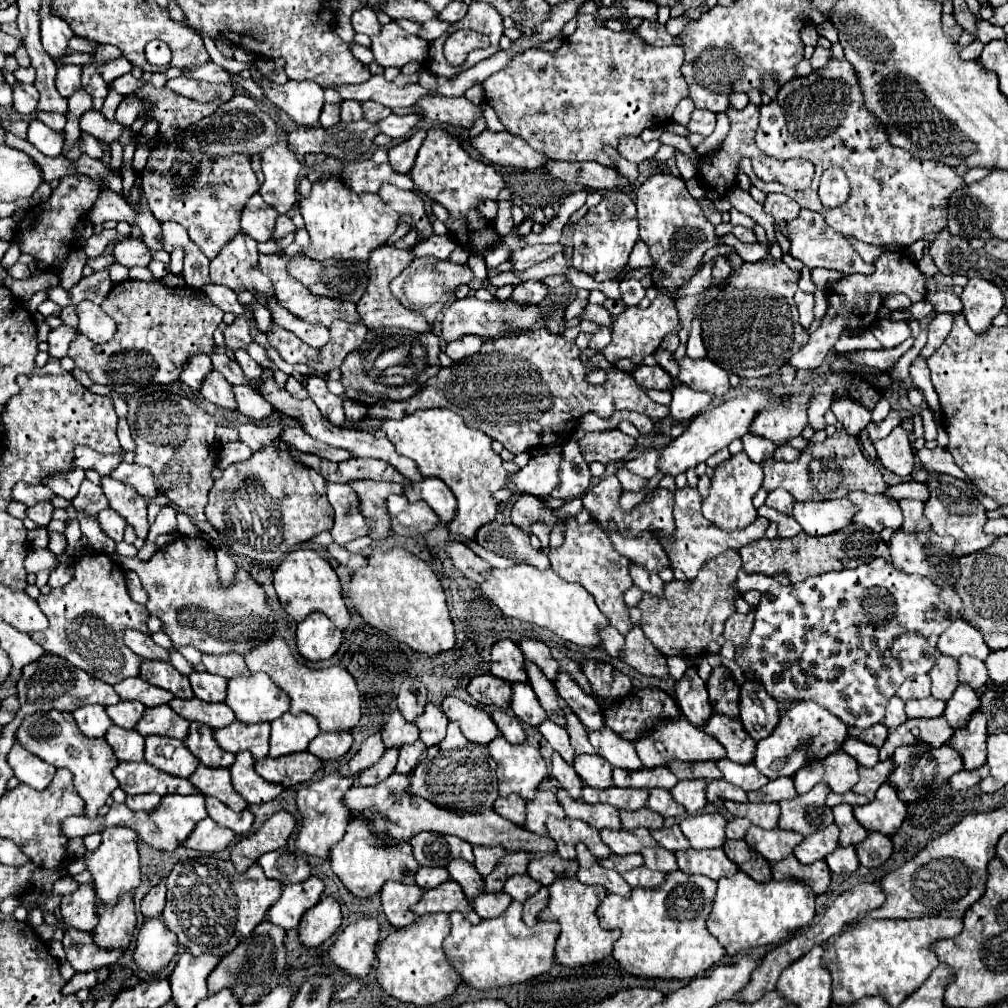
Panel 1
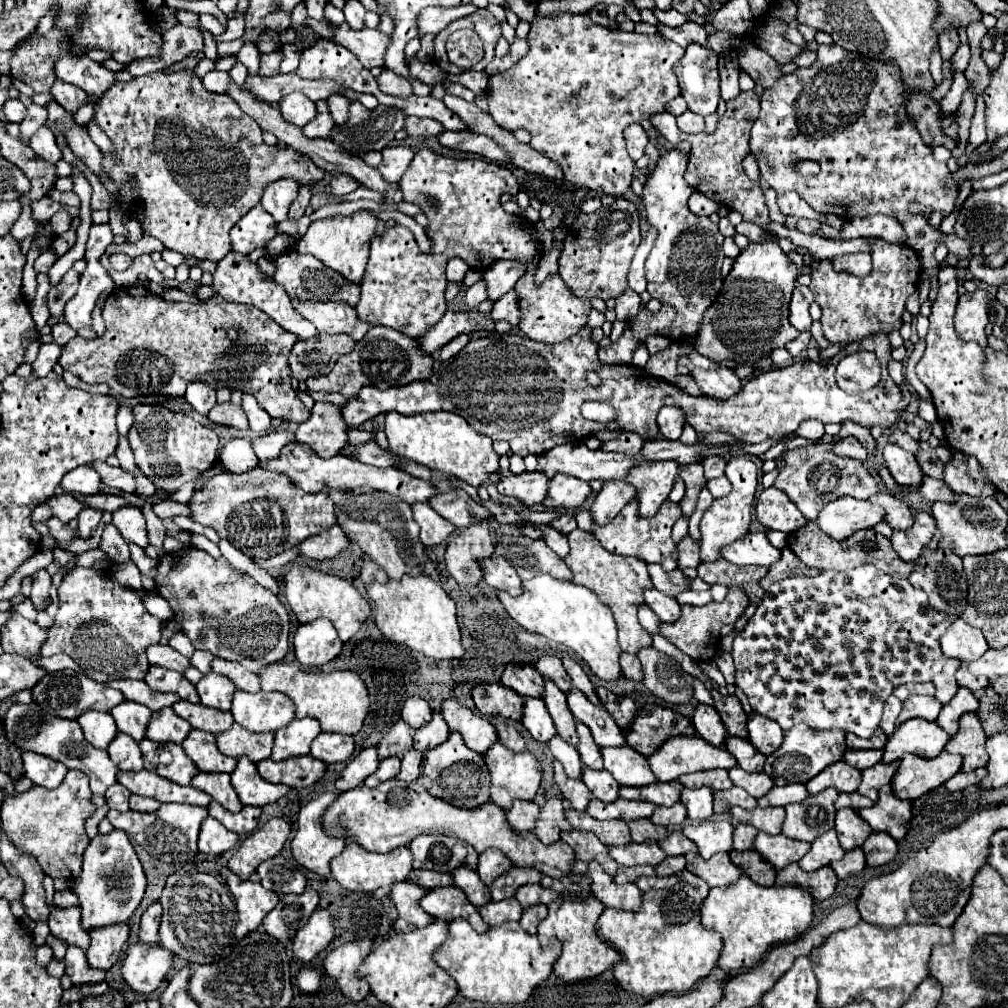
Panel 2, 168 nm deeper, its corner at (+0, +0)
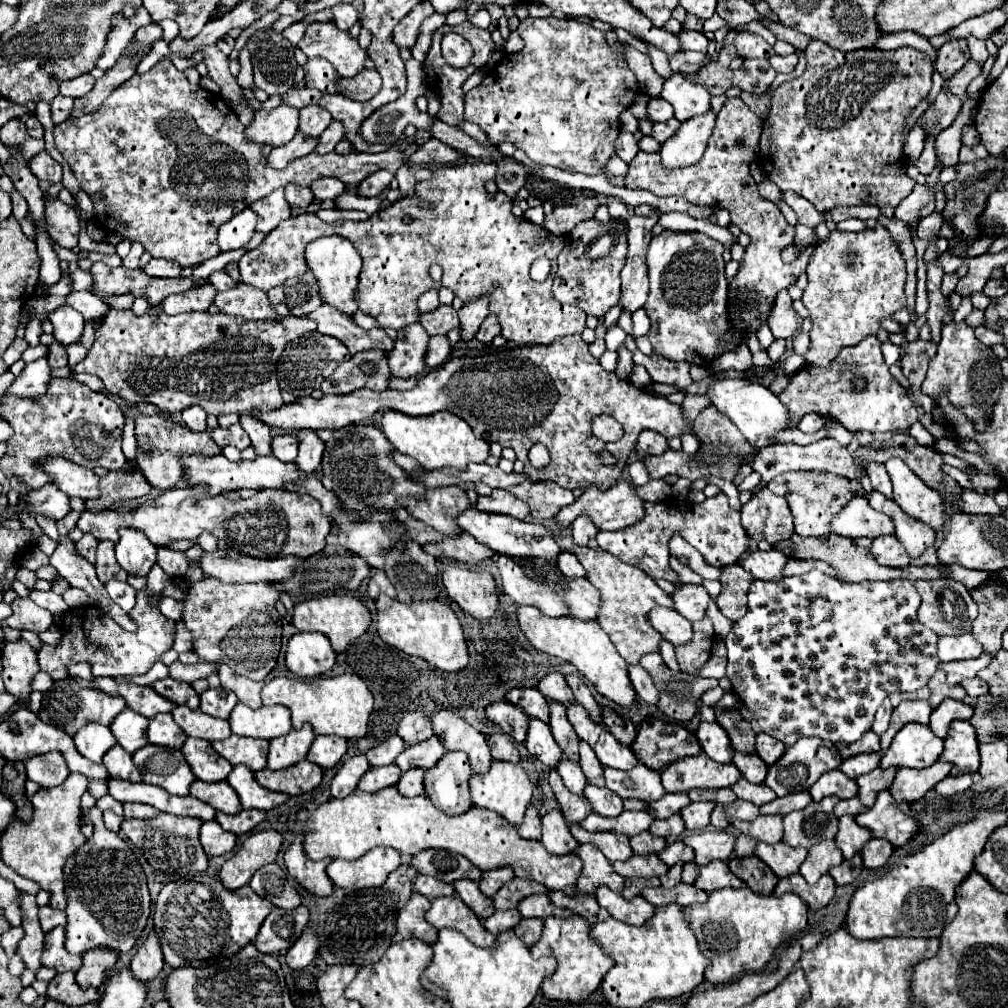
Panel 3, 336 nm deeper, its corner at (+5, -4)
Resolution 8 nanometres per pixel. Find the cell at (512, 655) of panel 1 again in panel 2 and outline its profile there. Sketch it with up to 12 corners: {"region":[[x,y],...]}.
{"region":[[512,665],[502,683],[522,697],[542,697],[542,675]]}

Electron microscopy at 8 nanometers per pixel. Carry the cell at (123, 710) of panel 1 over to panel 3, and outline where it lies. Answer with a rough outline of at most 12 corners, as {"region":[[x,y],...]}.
{"region":[[123,709],[111,723],[117,743],[135,753],[147,745],[143,715]]}

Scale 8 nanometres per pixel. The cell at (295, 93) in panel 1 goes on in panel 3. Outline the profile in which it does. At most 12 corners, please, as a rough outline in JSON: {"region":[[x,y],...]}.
{"region":[[299,109],[255,111],[247,137],[285,145],[297,133]]}

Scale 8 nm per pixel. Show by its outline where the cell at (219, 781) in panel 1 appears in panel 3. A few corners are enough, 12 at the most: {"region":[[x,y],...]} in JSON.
{"region":[[195,779],[191,795],[217,811],[237,815],[241,803],[227,781]]}

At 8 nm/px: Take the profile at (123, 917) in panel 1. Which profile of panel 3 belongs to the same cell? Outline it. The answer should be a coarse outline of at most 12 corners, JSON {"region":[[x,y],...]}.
{"region":[[111,947],[83,953],[77,971],[81,987],[99,987],[117,961]]}

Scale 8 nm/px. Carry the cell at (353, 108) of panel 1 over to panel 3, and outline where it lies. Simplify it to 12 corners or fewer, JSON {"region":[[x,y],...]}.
{"region":[[317,105],[299,111],[299,131],[319,137],[333,121]]}

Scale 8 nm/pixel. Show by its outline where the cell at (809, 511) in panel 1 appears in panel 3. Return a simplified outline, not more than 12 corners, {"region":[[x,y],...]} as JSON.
{"region":[[855,495],[831,521],[843,537],[893,533],[885,513]]}

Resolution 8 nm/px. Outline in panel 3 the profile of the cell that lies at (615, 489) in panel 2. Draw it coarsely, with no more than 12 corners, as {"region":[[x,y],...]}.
{"region":[[589,515],[571,523],[573,543],[587,545],[597,535],[597,525]]}

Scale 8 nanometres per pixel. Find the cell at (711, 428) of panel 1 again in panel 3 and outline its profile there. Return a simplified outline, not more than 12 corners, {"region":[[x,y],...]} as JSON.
{"region":[[631,477],[587,487],[555,517],[567,527],[581,513],[617,531],[645,517]]}

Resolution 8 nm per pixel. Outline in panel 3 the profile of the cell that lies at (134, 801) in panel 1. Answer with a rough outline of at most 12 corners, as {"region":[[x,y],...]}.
{"region":[[125,803],[125,817],[151,819],[159,811],[143,803]]}

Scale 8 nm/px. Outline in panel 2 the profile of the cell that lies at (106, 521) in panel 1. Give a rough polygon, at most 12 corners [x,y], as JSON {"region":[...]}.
{"region":[[106,525],[100,545],[114,563],[130,561],[128,543],[116,527]]}

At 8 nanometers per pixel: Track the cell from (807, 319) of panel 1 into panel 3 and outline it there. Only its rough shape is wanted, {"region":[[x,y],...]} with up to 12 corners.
{"region":[[787,291],[777,295],[769,327],[781,339],[799,331],[799,315]]}

